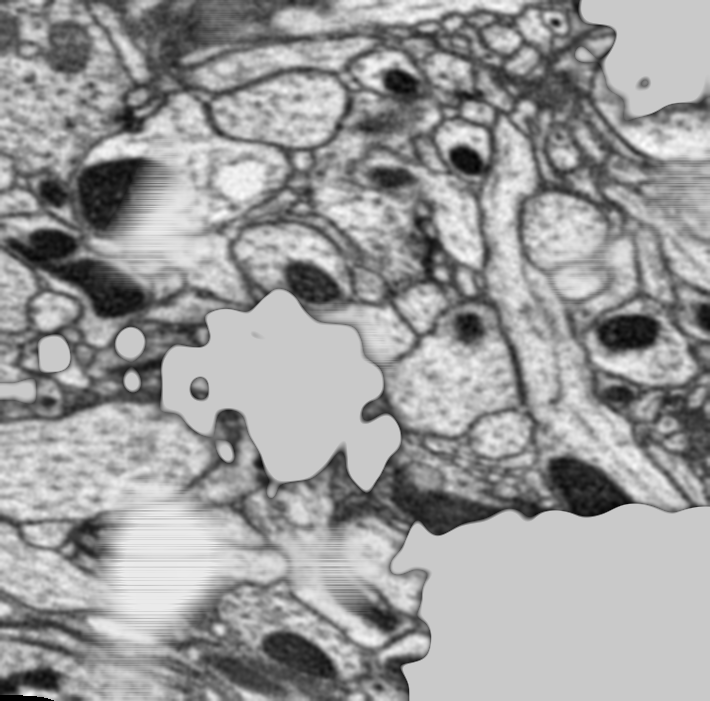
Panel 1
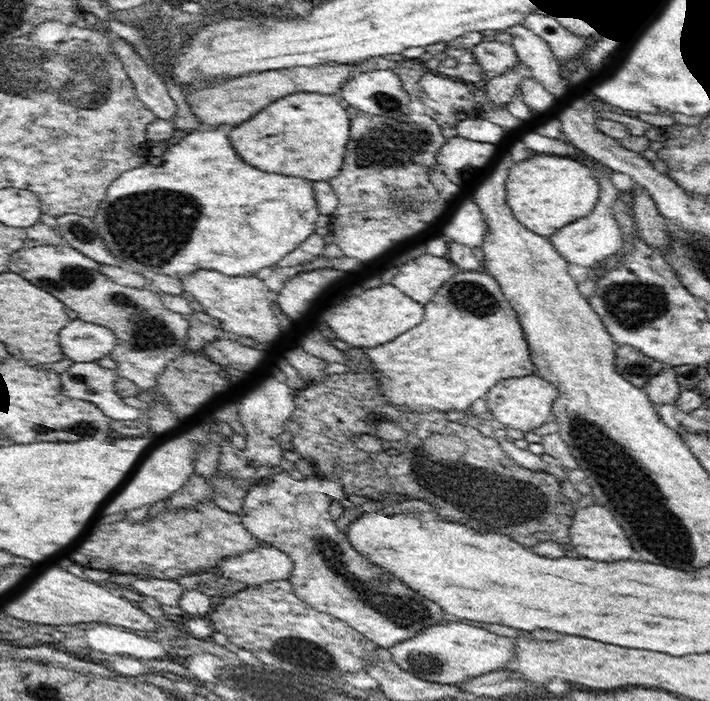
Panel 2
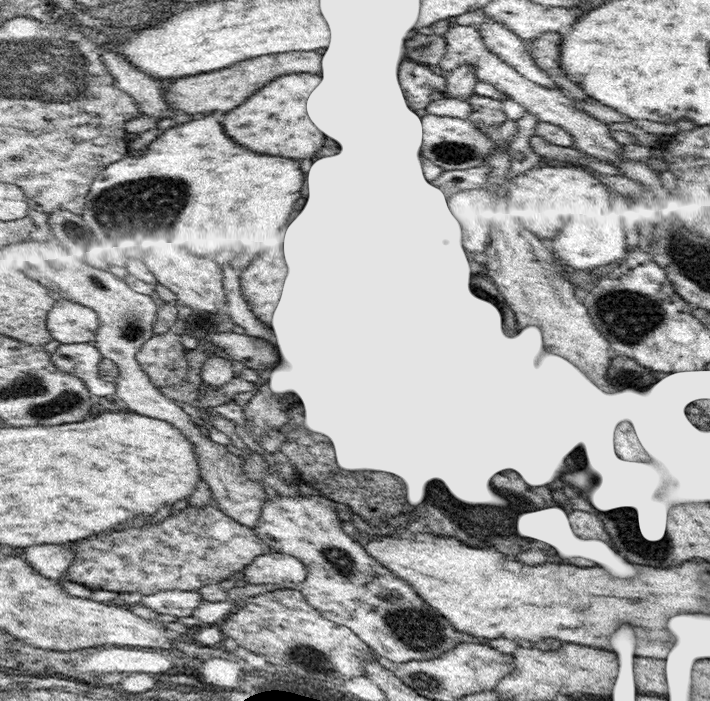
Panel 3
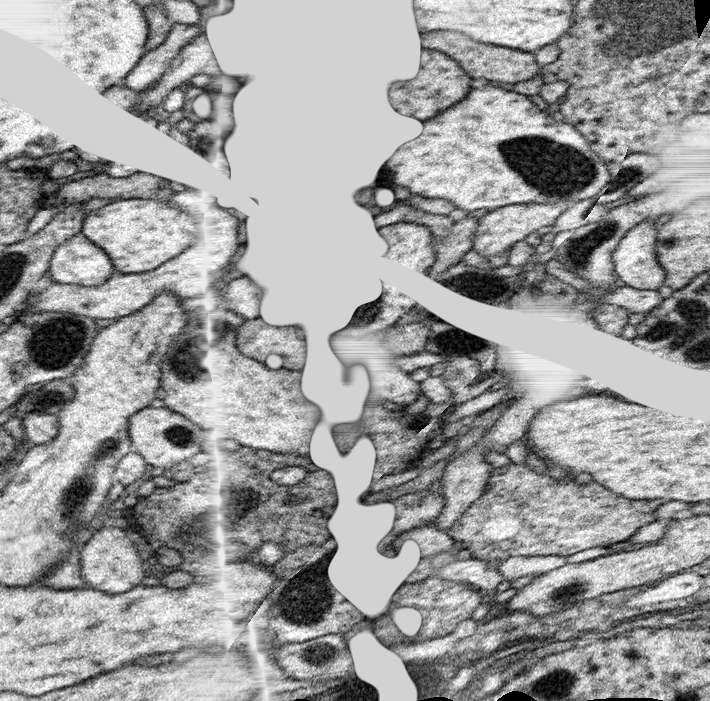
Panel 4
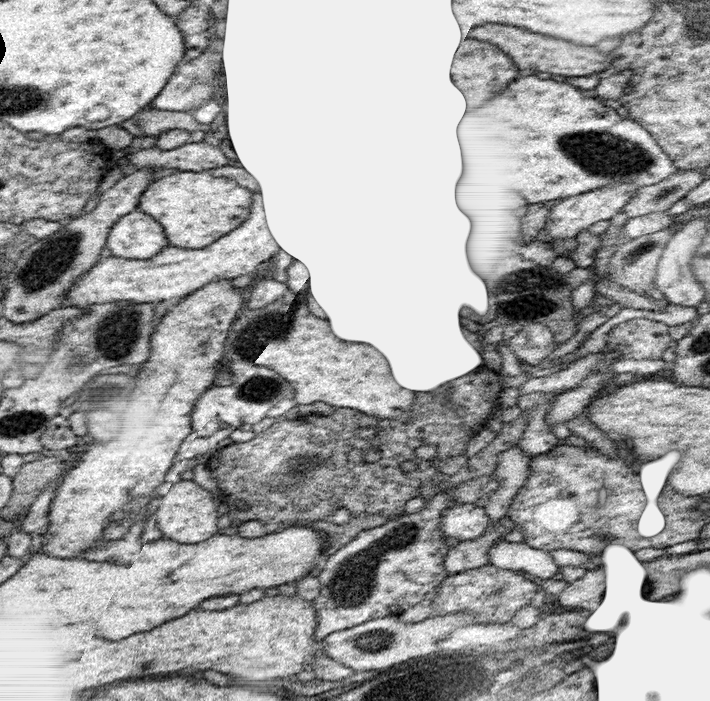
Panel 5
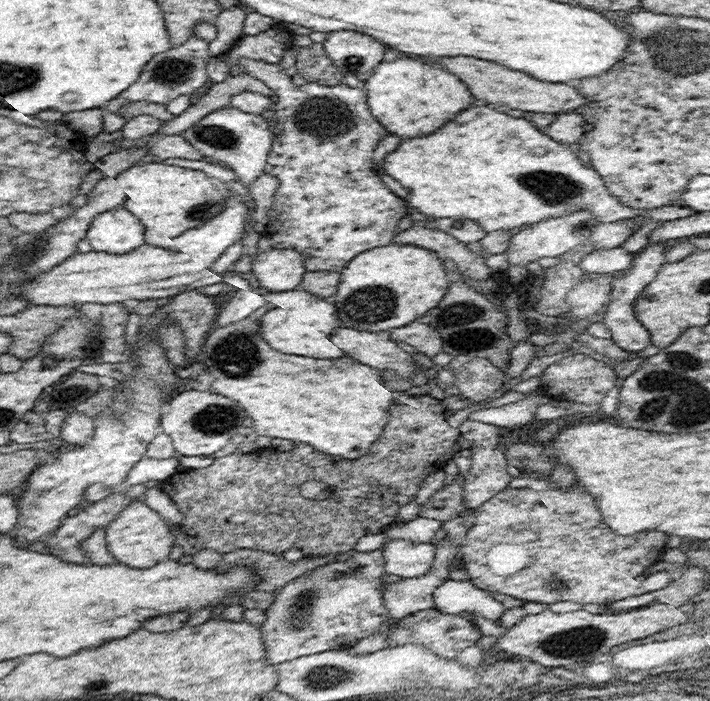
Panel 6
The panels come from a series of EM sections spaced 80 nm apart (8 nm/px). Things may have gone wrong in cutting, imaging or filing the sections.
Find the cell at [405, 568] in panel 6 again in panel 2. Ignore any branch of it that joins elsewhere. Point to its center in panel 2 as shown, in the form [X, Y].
[263, 564]

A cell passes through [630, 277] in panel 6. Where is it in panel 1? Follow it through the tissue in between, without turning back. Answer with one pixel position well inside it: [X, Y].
[49, 312]

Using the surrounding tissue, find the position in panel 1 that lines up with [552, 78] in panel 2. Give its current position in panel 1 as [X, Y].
[551, 68]

